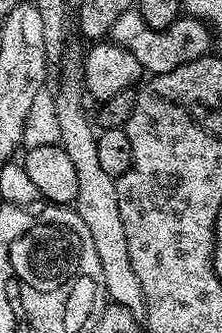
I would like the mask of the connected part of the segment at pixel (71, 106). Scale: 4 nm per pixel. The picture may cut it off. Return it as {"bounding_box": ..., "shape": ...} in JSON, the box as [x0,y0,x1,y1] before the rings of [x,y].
{"bounding_box":[54,66,144,315],"shape":[[[62,66],[63,74],[59,77],[59,87],[54,90],[57,122],[60,127],[60,139],[65,155],[69,155],[74,170],[77,171],[77,195],[73,202],[76,213],[85,219],[89,235],[93,238],[93,247],[97,247],[97,259],[101,261],[101,275],[105,275],[107,296],[114,304],[129,307],[137,315],[144,312],[141,282],[137,280],[137,271],[133,271],[133,259],[129,259],[129,245],[125,243],[125,227],[121,227],[121,210],[117,207],[116,178],[110,177],[101,168],[97,159],[97,129],[87,118],[83,110],[83,66]]]}

